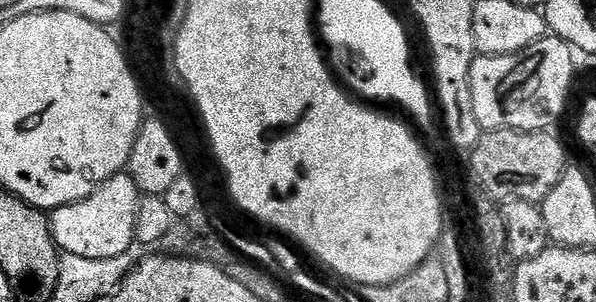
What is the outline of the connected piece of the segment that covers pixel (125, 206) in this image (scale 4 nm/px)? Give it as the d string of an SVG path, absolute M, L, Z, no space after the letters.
M127 172L106 179L86 199L78 203L66 203L62 207L51 210L50 224L52 237L56 240L56 248L61 254L82 255L86 259L114 259L114 255L122 255L133 248L136 239L136 220L142 194L134 179Z

